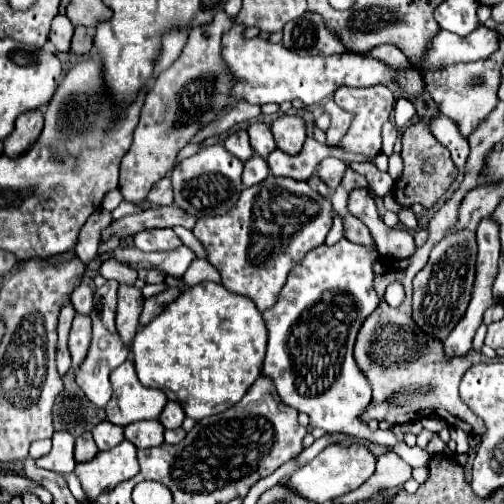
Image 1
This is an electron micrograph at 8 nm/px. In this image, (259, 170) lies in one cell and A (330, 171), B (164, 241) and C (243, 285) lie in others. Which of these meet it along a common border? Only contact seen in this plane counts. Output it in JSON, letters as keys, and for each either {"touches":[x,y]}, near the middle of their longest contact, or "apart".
{"A":"apart","B":"apart","C":{"touches":[258,183]}}

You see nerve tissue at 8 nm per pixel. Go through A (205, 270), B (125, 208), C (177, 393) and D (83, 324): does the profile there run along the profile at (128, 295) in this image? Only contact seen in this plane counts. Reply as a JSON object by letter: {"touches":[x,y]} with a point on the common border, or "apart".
{"A":"apart","B":"apart","C":{"touches":[135,335]},"D":"apart"}

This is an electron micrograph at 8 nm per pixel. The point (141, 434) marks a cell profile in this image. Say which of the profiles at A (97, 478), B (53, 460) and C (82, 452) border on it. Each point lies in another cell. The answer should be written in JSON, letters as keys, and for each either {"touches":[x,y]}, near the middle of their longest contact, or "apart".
{"A":{"touches":[131,442]},"B":"apart","C":"apart"}

